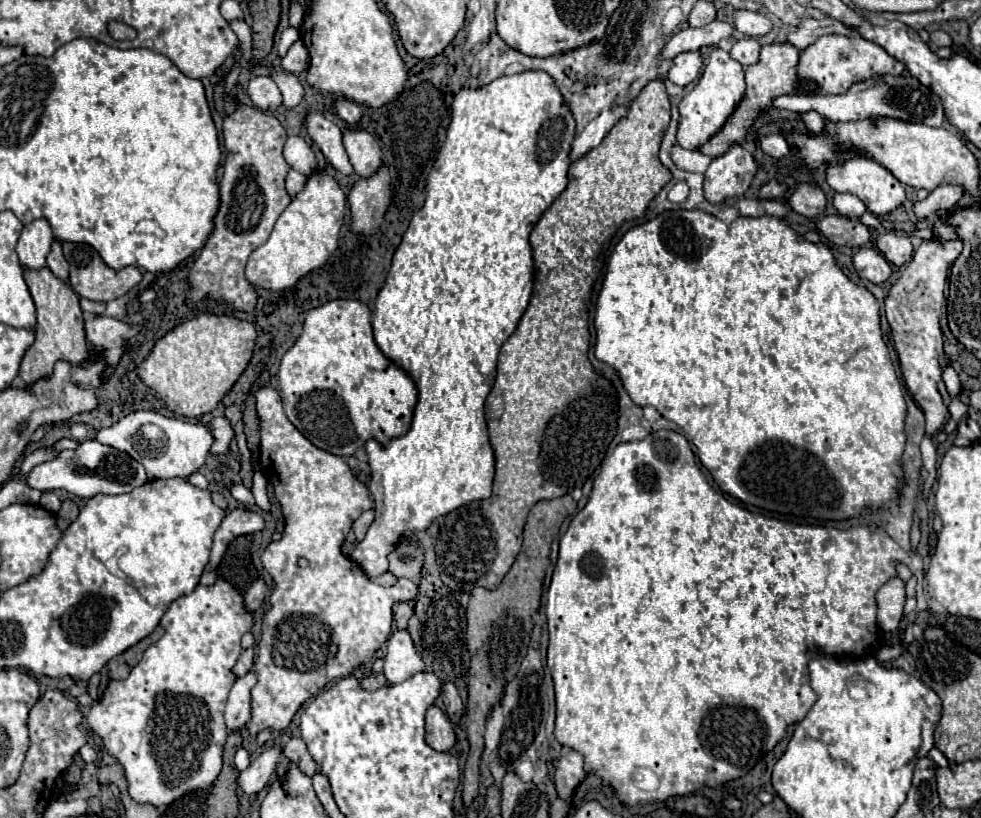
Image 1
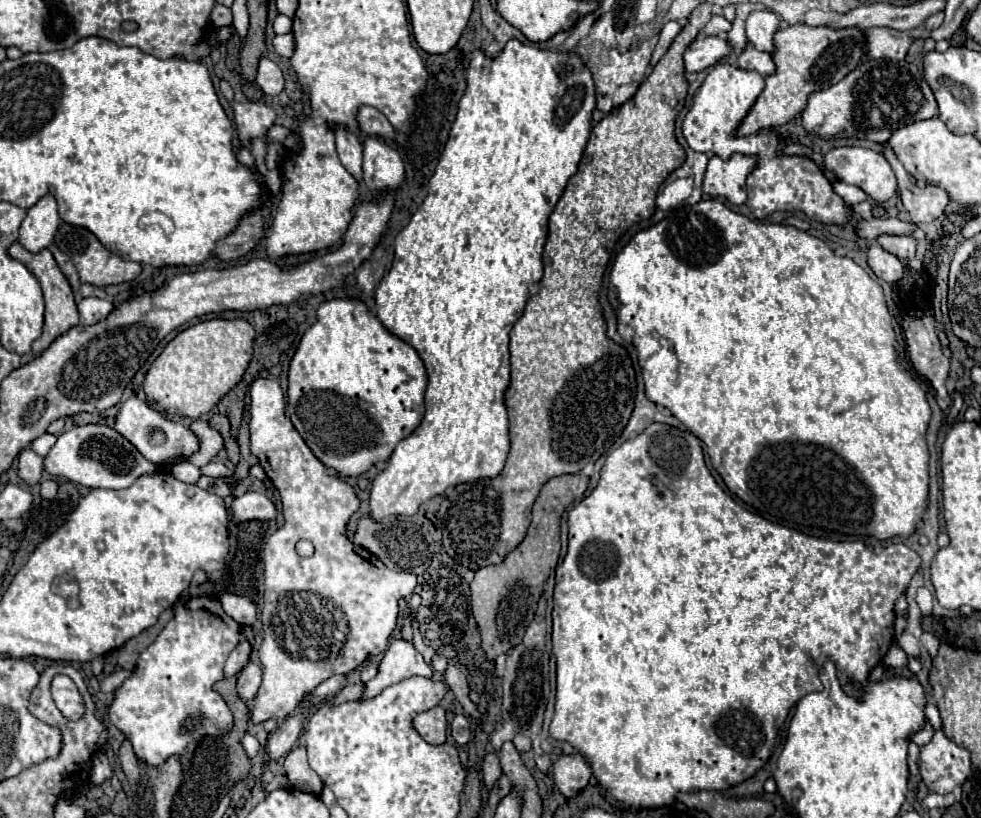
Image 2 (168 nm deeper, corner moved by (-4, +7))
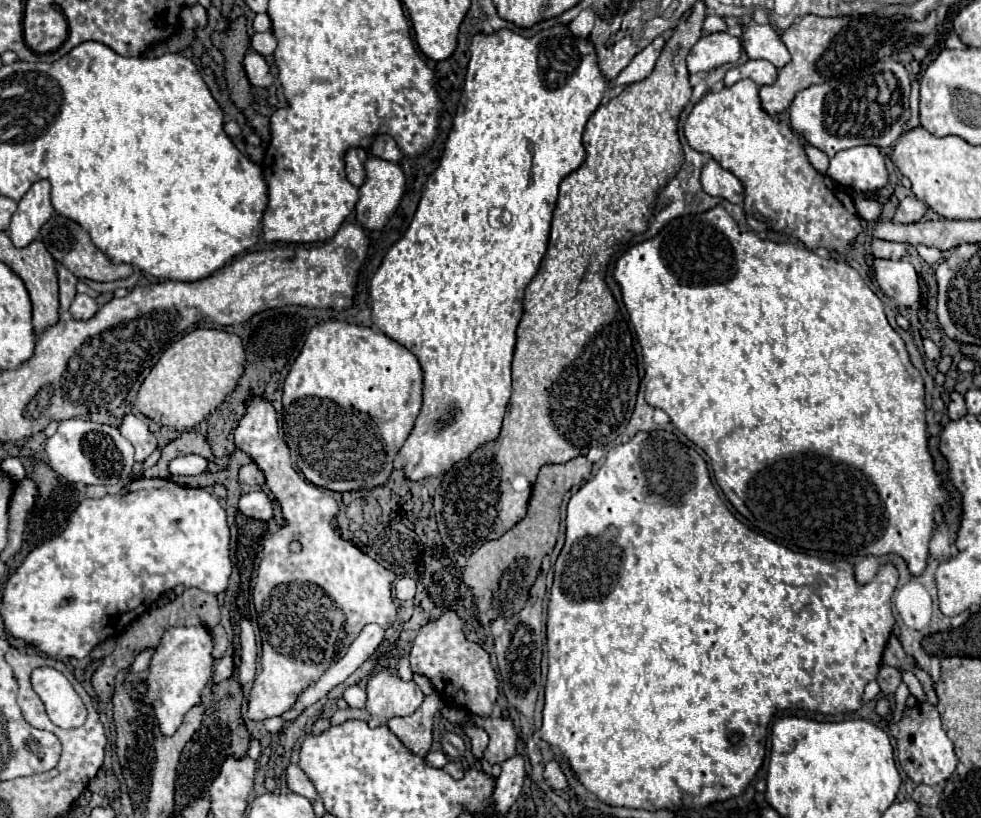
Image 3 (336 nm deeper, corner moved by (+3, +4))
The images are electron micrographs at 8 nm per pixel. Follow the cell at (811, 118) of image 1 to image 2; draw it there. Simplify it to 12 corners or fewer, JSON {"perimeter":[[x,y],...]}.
{"perimeter":[[891,147],[881,153],[893,167],[899,195],[913,223],[939,219],[949,193],[935,185],[909,185]]}

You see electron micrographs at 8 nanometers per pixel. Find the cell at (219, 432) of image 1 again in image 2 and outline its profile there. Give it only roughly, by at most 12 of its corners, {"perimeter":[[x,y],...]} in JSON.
{"perimeter":[[197,419],[189,429],[199,437],[201,447],[189,463],[203,467],[221,449],[223,437],[205,419]]}

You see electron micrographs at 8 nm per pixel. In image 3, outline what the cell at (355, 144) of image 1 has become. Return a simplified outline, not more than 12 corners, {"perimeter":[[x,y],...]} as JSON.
{"perimeter":[[370,156],[356,220],[380,230],[404,194],[398,164]]}

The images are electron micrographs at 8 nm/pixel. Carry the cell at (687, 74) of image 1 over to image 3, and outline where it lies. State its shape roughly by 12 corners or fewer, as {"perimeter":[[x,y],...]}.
{"perimeter":[[726,32],[702,36],[686,62],[690,74],[736,62],[742,40]]}

